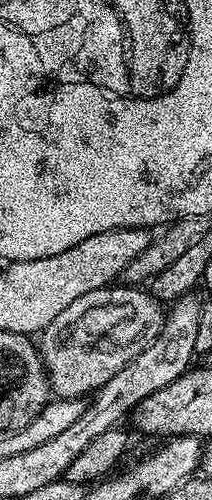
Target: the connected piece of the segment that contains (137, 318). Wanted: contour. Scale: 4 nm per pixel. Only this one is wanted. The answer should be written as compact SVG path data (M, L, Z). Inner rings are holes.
M105 291L100 297L109 309L97 305L93 314L89 314L90 298L80 297L43 330L43 366L54 398L61 399L59 385L79 385L89 379L93 379L91 383L99 390L124 365L135 360L144 349L148 349L153 338L161 333L163 305L147 291L141 291L134 297L112 297L109 291ZM125 313L134 313L133 321L128 321Z

